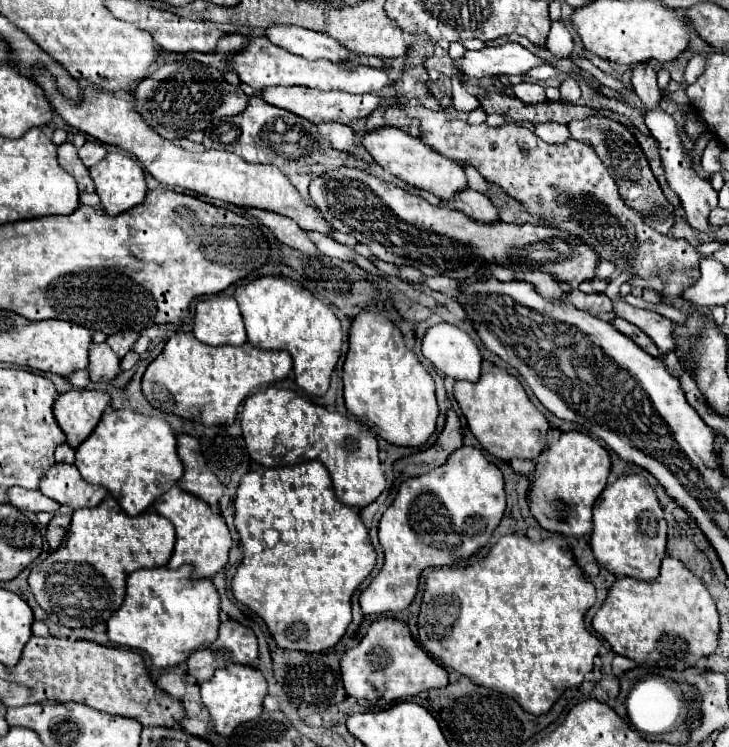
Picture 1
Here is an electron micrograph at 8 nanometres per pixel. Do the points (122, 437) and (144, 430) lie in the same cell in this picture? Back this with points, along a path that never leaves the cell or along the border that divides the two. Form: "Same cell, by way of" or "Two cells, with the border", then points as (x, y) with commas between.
Same cell, by way of (140, 435)

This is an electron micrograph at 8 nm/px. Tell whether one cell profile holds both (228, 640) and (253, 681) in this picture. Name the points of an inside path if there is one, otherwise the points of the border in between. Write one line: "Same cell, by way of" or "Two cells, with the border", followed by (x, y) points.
Two cells, with the border (200, 684), (211, 679), (211, 677), (213, 677), (217, 669), (230, 665), (231, 663), (240, 663), (241, 665), (255, 665)

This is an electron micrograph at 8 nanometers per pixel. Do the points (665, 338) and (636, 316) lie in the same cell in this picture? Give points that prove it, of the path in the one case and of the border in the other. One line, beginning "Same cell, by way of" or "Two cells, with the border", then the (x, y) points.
Same cell, by way of (652, 325)

